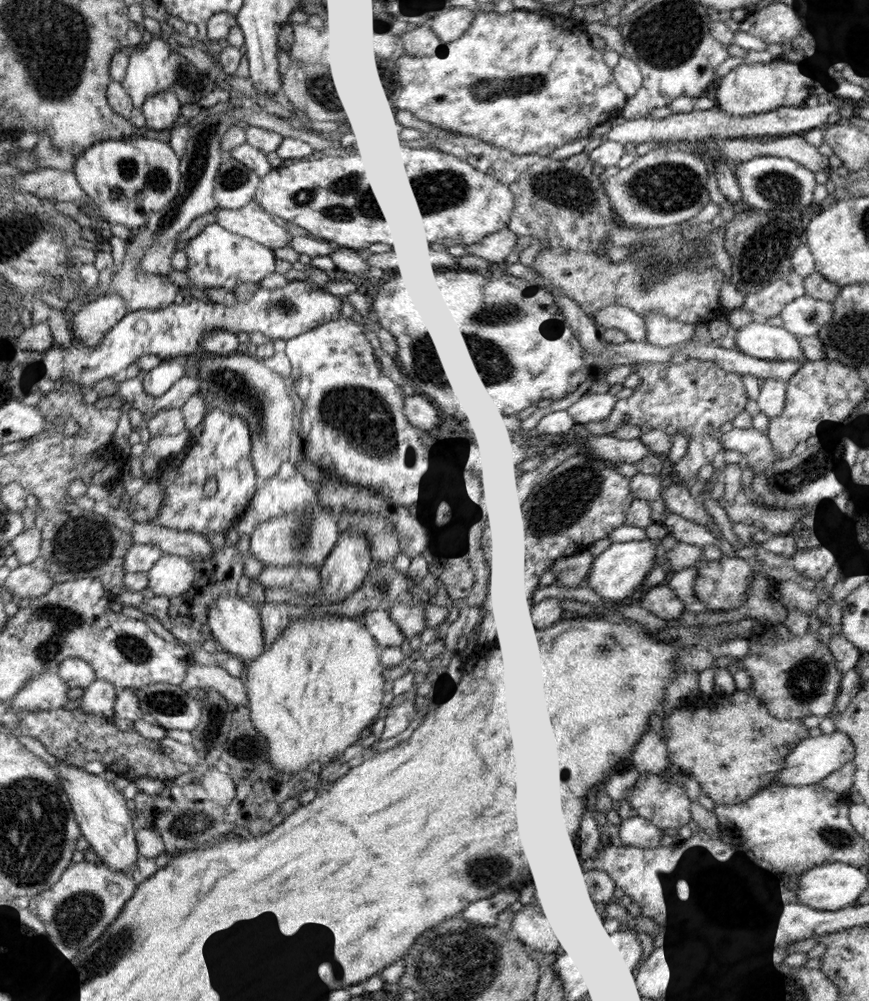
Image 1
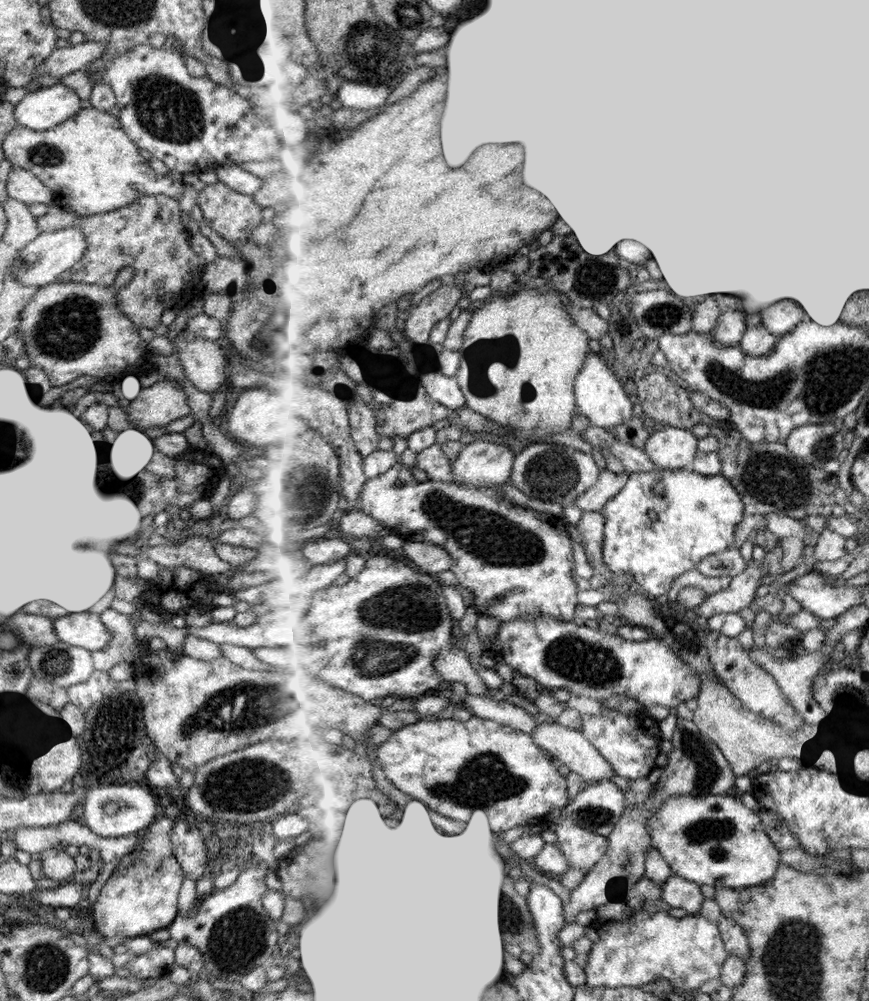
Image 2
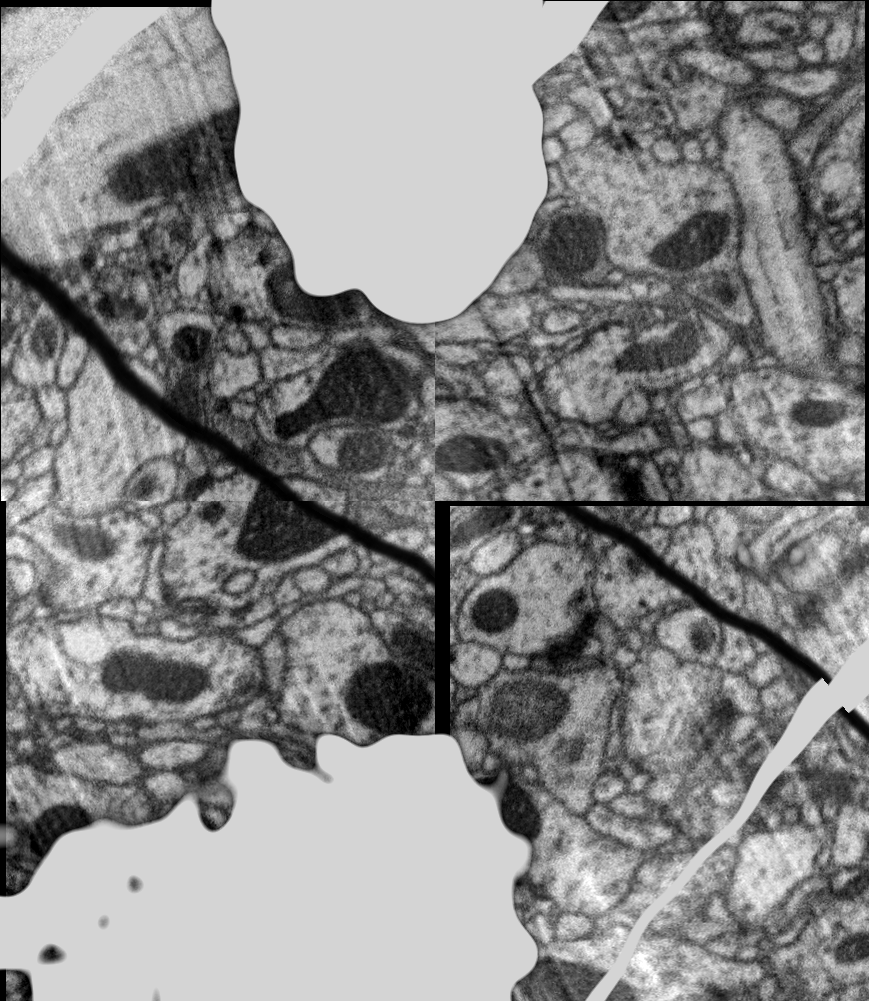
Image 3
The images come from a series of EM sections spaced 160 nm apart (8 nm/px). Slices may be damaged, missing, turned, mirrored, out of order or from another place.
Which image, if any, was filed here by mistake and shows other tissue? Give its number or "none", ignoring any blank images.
none

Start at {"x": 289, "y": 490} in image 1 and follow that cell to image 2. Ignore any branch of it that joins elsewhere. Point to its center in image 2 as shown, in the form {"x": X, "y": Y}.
{"x": 610, "y": 483}

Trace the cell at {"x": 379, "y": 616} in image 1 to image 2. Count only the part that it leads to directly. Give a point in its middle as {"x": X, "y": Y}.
{"x": 445, "y": 391}

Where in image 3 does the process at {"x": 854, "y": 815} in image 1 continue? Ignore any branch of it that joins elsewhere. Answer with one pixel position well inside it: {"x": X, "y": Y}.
{"x": 473, "y": 665}

